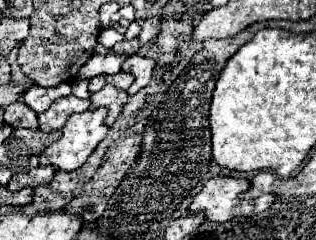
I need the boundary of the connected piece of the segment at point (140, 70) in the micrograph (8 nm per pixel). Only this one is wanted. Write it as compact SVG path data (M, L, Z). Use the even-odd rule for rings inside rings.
M139 54L129 56L123 62L123 72L131 72L135 76L135 82L129 86L127 94L135 94L143 86L147 86L149 80L151 80L153 70L155 70L155 60L153 58L145 58L145 56L139 56Z

